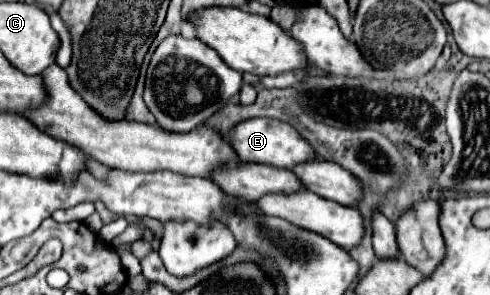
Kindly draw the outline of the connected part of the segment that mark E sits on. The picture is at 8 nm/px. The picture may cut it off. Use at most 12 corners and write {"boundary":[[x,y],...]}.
{"boundary":[[253,118],[229,132],[239,160],[291,170],[315,158],[295,128]]}

